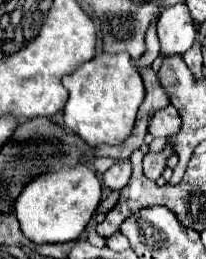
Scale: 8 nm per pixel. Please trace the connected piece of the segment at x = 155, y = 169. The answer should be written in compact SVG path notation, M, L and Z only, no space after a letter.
M167 145L161 153L147 153L147 155L143 157L143 173L145 173L145 177L157 181L159 175L161 175L161 171L165 169L165 159L167 159L171 153L173 153L173 149L171 149L169 145Z

